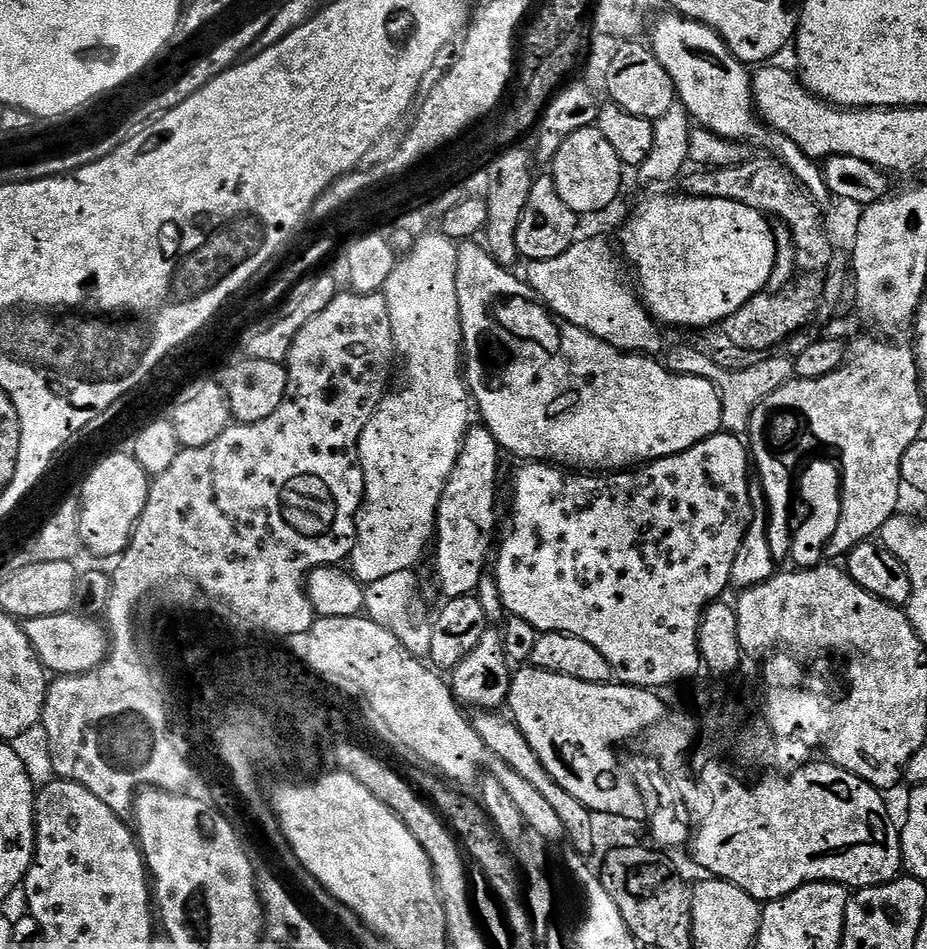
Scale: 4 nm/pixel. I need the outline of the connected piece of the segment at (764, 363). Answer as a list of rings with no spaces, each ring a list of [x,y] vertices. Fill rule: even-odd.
[[[674,346],[672,347],[666,358],[664,357],[665,367],[671,369],[674,373],[681,373],[684,376],[698,376],[706,377],[712,385],[719,392],[719,401],[722,402],[722,424],[721,429],[729,435],[745,435],[749,426],[749,418],[752,412],[756,409],[762,400],[769,397],[775,390],[781,388],[782,385],[787,384],[795,375],[795,363],[788,357],[786,358],[768,358],[772,356],[763,357],[762,361],[752,364],[742,370],[728,370],[722,366],[714,364],[713,360],[704,353],[690,348],[688,346]]]

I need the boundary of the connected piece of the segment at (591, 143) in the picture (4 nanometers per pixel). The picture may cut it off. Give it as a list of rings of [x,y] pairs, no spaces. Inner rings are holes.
[[[595,126],[578,129],[570,134],[566,142],[562,143],[550,168],[552,180],[558,186],[558,194],[562,194],[562,202],[566,202],[566,206],[578,214],[602,210],[619,197],[624,172],[625,165],[620,163],[618,154],[614,154],[614,146],[602,138],[599,128]]]

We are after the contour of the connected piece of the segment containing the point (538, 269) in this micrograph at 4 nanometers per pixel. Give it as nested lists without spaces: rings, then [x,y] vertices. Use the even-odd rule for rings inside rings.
[[[594,238],[573,243],[557,258],[529,261],[526,282],[550,312],[560,320],[584,329],[623,352],[657,355],[662,346],[659,325],[640,303],[637,293],[622,282],[608,240]]]

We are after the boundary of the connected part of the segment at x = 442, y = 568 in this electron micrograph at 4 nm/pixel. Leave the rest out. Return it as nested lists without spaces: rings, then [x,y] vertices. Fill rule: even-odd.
[[[483,424],[469,427],[454,470],[443,488],[436,511],[434,552],[436,548],[438,584],[447,599],[471,595],[484,576],[483,560],[488,544],[484,535],[494,528],[498,454],[499,444],[487,427]]]

